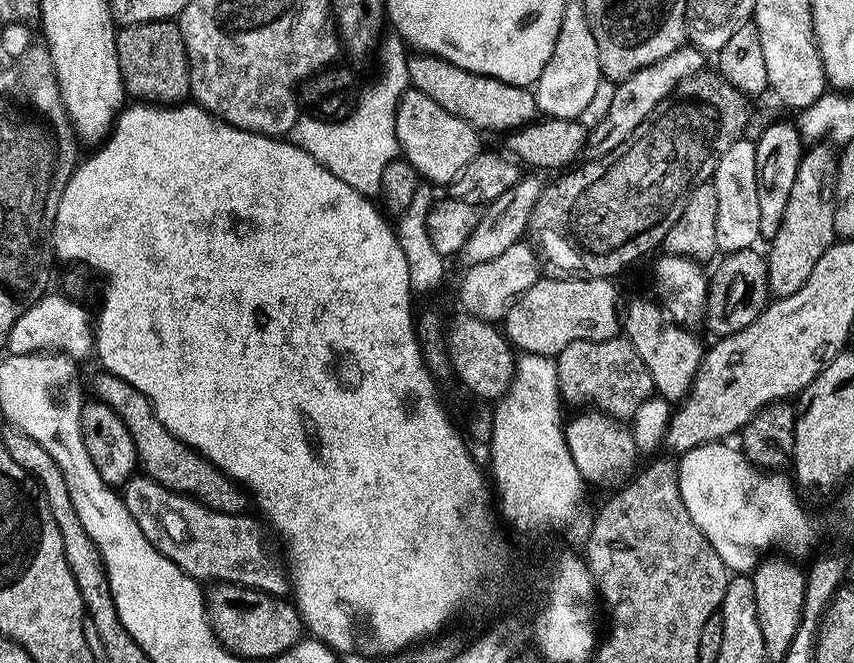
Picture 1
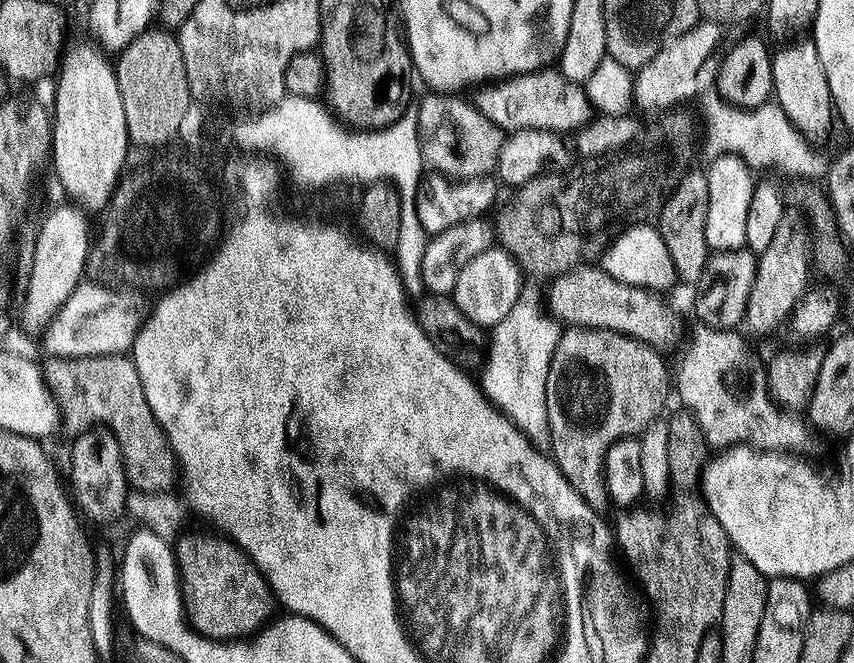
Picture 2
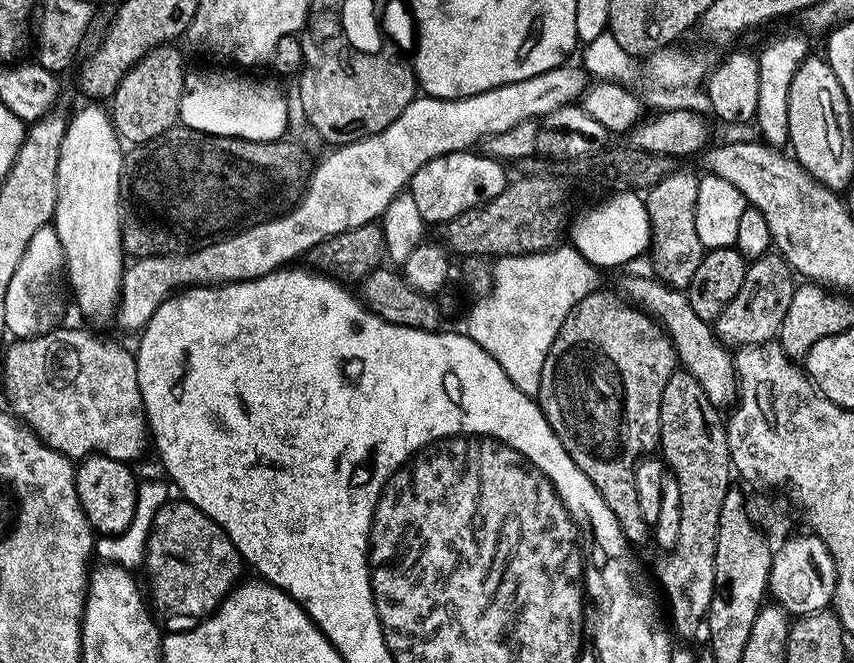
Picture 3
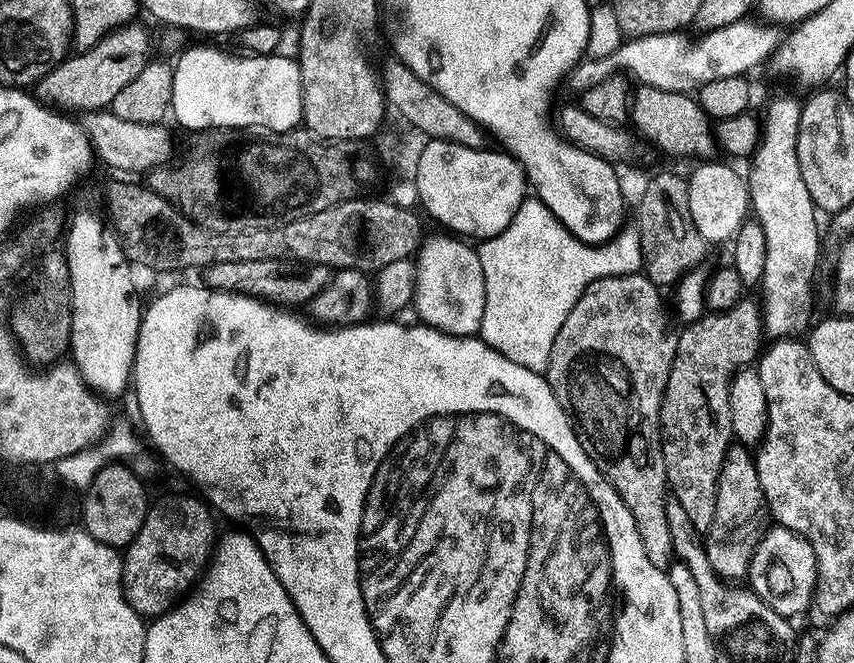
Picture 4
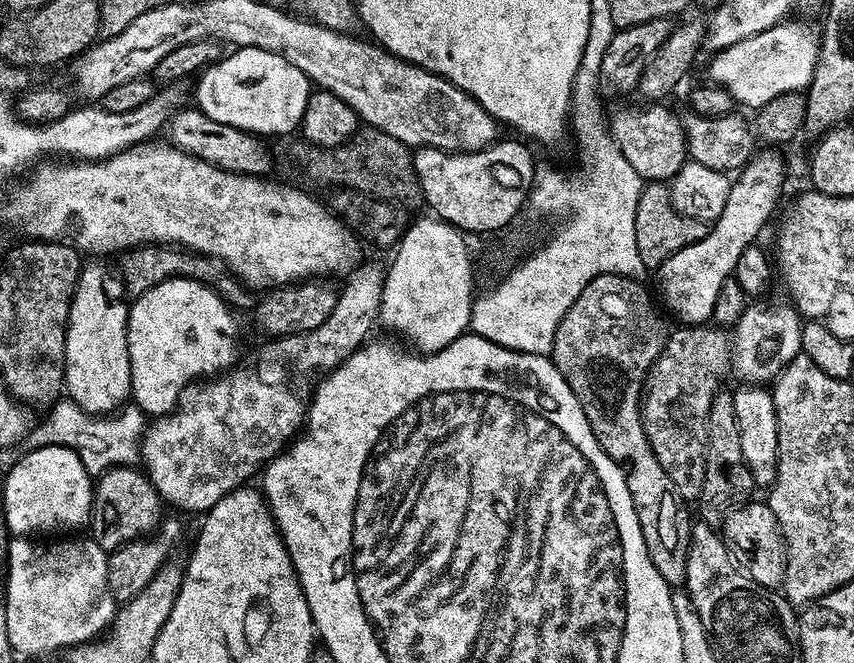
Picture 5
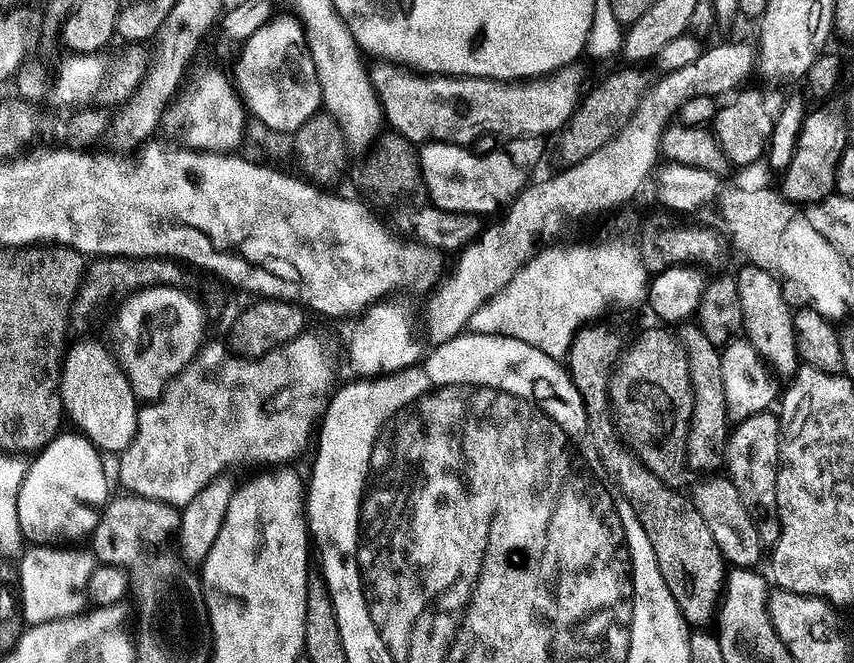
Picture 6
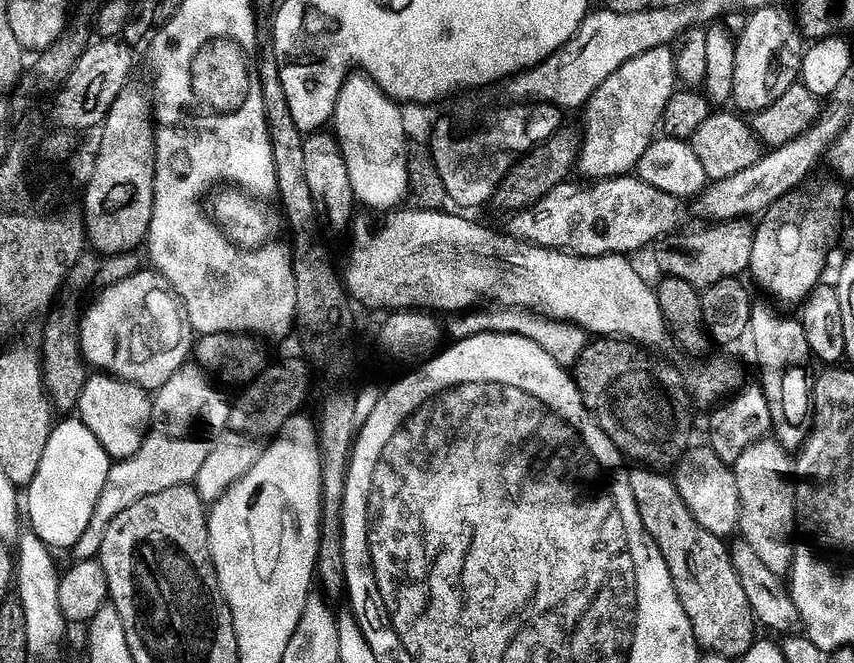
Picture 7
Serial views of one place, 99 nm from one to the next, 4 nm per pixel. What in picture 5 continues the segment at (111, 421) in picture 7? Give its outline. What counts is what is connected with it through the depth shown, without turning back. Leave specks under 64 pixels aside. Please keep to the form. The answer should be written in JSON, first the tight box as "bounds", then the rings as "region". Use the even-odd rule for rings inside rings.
{"bounds":[64,262,132,417],"region":[[[104,262],[83,265],[80,284],[72,299],[72,317],[68,323],[68,345],[64,355],[64,382],[67,395],[92,417],[107,417],[121,411],[132,400],[132,355],[128,349],[129,305],[126,303],[125,283]]]}

